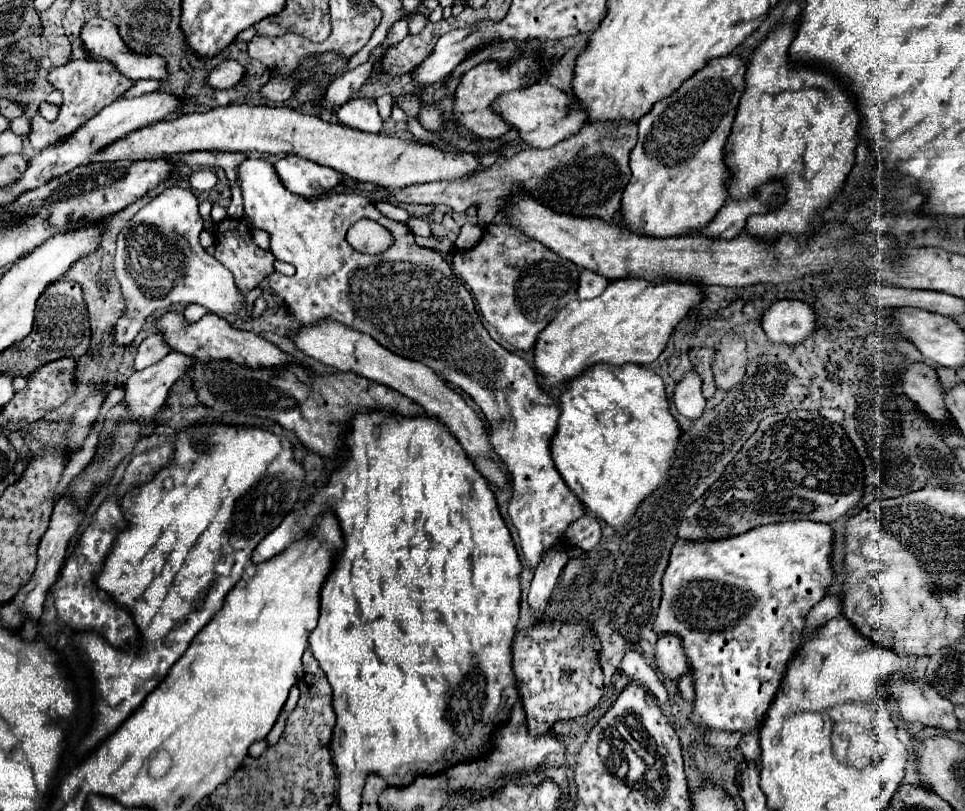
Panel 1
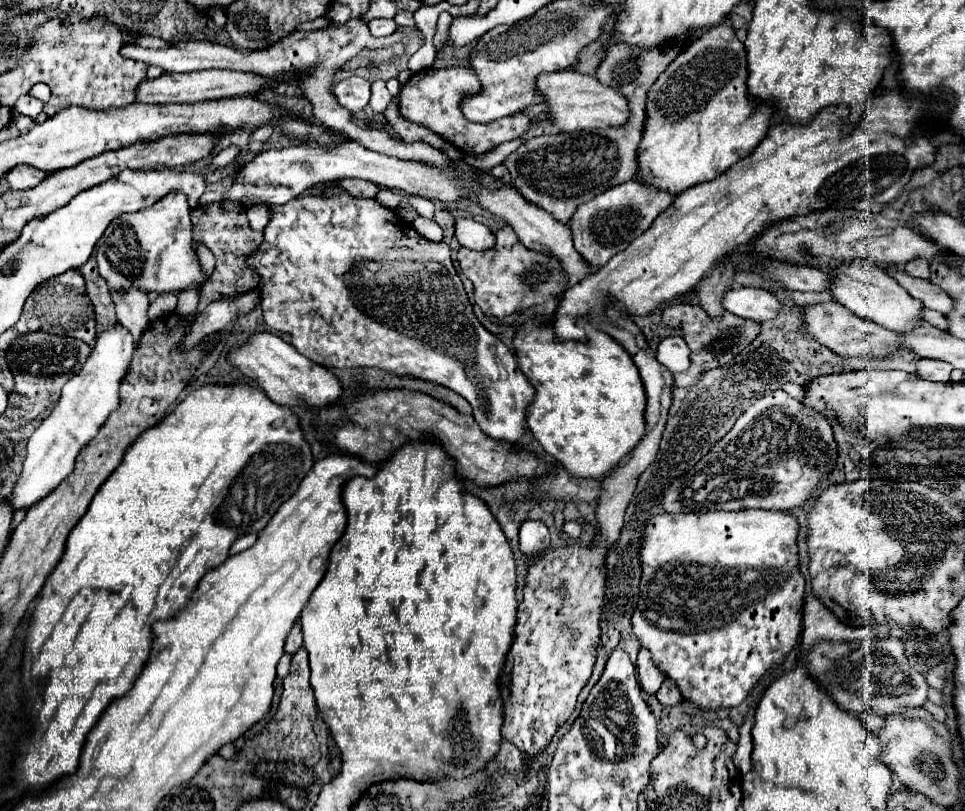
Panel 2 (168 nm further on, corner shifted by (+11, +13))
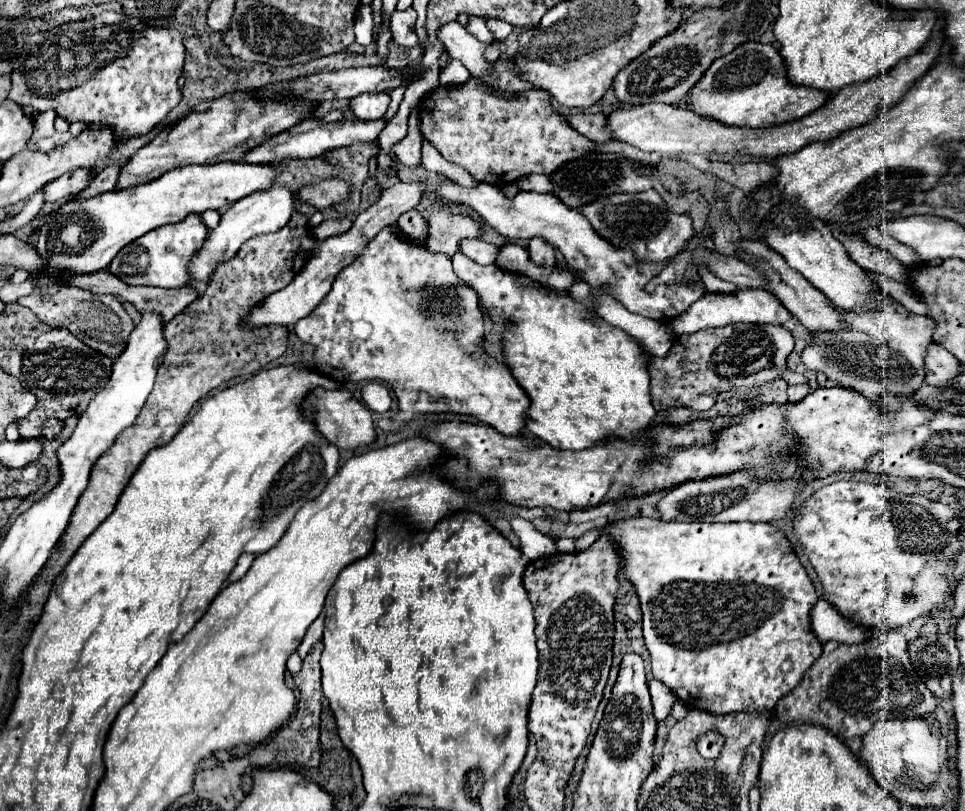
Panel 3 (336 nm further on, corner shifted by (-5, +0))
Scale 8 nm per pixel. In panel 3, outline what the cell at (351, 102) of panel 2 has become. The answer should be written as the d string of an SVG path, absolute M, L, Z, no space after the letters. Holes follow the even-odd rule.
M368 92L350 100L350 112L358 120L380 120L390 104L388 92Z

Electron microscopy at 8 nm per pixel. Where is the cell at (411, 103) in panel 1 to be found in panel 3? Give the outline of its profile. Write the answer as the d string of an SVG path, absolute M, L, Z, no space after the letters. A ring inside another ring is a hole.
M396 144L392 148L392 152L396 154L396 158L406 164L406 166L416 166L420 164L422 160L422 154L420 154L420 146L422 144Z

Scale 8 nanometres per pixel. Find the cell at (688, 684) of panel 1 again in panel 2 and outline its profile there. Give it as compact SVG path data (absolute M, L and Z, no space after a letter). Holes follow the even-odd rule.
M666 679L660 687L660 691L656 693L656 699L662 703L662 705L678 705L682 701L682 695L676 687L676 683L672 683L672 679Z

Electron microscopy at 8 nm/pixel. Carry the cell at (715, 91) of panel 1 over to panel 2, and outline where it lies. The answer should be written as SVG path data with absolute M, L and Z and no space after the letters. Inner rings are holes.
M714 25L700 37L696 37L692 43L688 43L688 47L666 67L666 71L658 77L658 81L652 85L648 93L646 101L648 121L638 151L640 171L636 181L678 195L688 187L716 179L734 163L748 157L754 151L754 147L766 137L770 121L776 111L766 101L758 101L748 95L746 79L748 79L746 49L732 27Z

